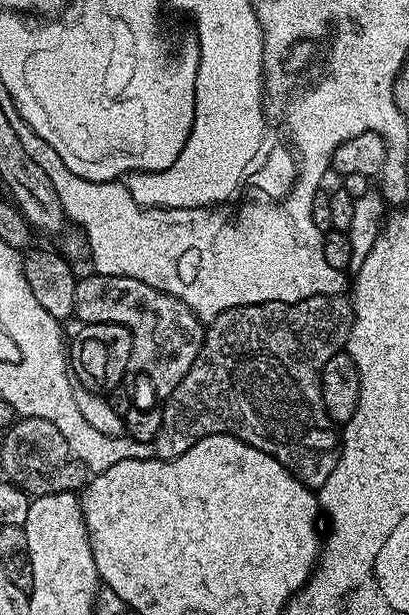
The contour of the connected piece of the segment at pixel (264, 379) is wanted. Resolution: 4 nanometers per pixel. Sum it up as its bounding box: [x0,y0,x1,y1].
[153,294,351,488]

